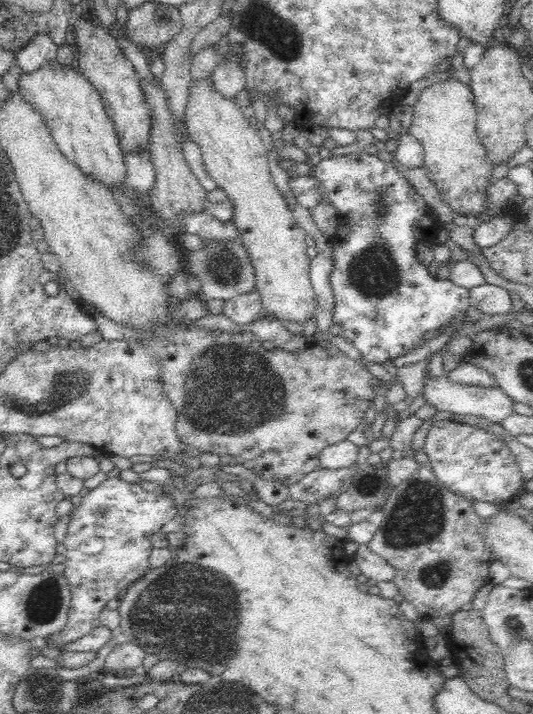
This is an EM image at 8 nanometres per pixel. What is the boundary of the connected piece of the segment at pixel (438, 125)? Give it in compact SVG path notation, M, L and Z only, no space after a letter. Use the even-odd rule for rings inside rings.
M456 76L443 77L441 81L425 87L421 92L418 102L410 110L412 123L408 132L423 146L423 170L438 189L442 200L450 205L454 215L474 215L480 218L487 209L486 197L490 186L488 176L491 175L493 166L490 166L486 160L487 152L477 133L477 108L474 95L469 85L460 82Z

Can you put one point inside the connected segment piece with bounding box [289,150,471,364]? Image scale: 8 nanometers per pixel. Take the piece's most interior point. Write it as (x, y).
(386, 302)

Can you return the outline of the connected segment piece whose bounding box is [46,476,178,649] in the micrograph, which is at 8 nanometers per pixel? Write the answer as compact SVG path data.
M120 476L108 478L97 488L86 491L79 500L76 500L75 507L71 512L68 532L66 534L62 551L66 555L63 562L65 566L64 576L73 590L73 604L68 610L68 622L58 632L46 638L46 644L53 642L57 648L63 648L68 643L80 640L82 636L90 634L95 628L101 626L100 614L108 606L111 600L120 601L127 594L128 588L141 580L151 569L150 552L154 546L150 543L153 534L160 533L162 527L168 524L177 513L178 502L172 502L171 496L166 492L162 495L148 493L140 485L128 484L120 479Z

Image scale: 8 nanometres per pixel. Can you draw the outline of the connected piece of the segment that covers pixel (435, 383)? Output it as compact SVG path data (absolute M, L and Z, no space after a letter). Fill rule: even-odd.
M430 375L429 379L424 379L422 384L422 394L428 403L435 406L438 411L452 412L458 416L479 416L486 419L489 423L498 424L501 420L514 414L514 399L510 398L499 388L464 386L450 382L448 375L434 377Z

